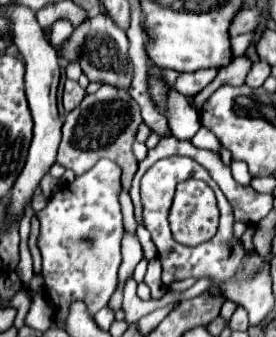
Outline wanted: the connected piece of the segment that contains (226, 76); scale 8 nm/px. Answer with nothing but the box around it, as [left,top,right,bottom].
[190,57,252,111]

